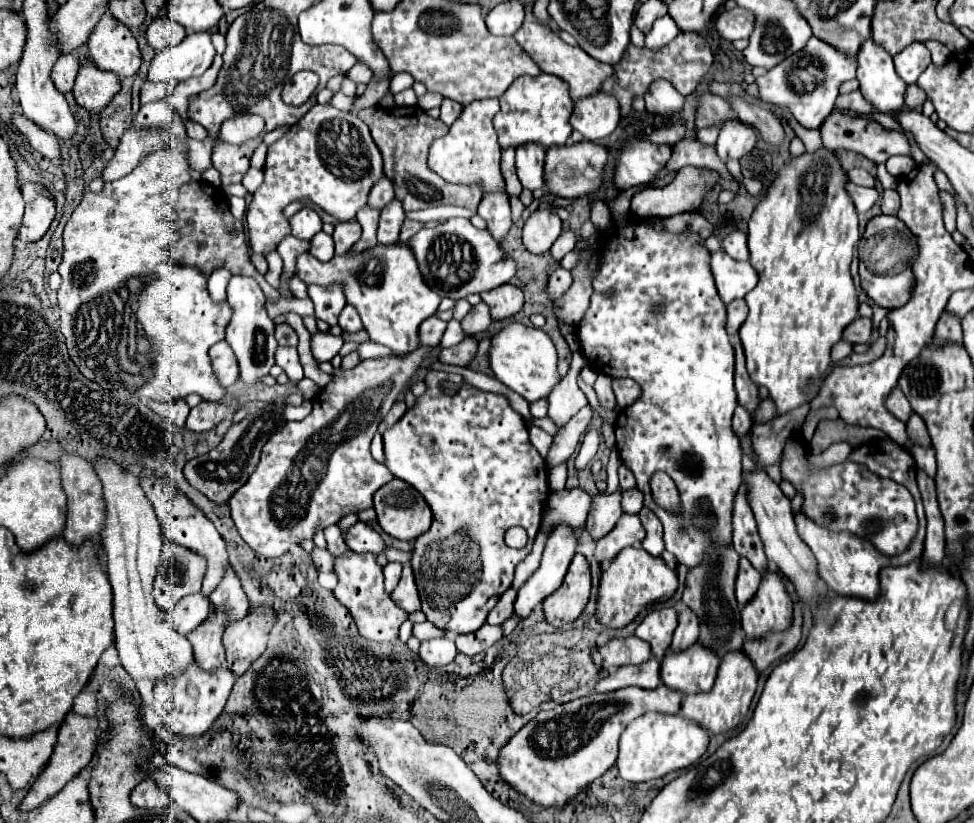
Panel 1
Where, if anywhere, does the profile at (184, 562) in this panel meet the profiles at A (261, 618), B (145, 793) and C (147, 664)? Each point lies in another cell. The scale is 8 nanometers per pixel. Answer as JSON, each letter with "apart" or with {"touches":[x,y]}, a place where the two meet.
{"A":"apart","B":"apart","C":{"touches":[154,600]}}

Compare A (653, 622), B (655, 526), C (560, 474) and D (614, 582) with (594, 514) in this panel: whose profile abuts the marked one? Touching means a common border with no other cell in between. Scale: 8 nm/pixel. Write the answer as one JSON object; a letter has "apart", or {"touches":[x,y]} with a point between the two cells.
{"A":"apart","B":"apart","C":"apart","D":"apart"}

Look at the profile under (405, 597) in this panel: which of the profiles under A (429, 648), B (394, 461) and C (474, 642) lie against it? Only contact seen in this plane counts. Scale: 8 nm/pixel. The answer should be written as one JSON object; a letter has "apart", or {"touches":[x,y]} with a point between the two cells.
{"A":"apart","B":{"touches":[416,585]},"C":"apart"}

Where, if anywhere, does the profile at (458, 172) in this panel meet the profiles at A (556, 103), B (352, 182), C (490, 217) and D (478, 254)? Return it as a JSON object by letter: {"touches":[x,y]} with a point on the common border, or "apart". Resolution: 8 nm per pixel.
{"A":{"touches":[494,126]},"B":"apart","C":{"touches":[494,192]},"D":"apart"}

